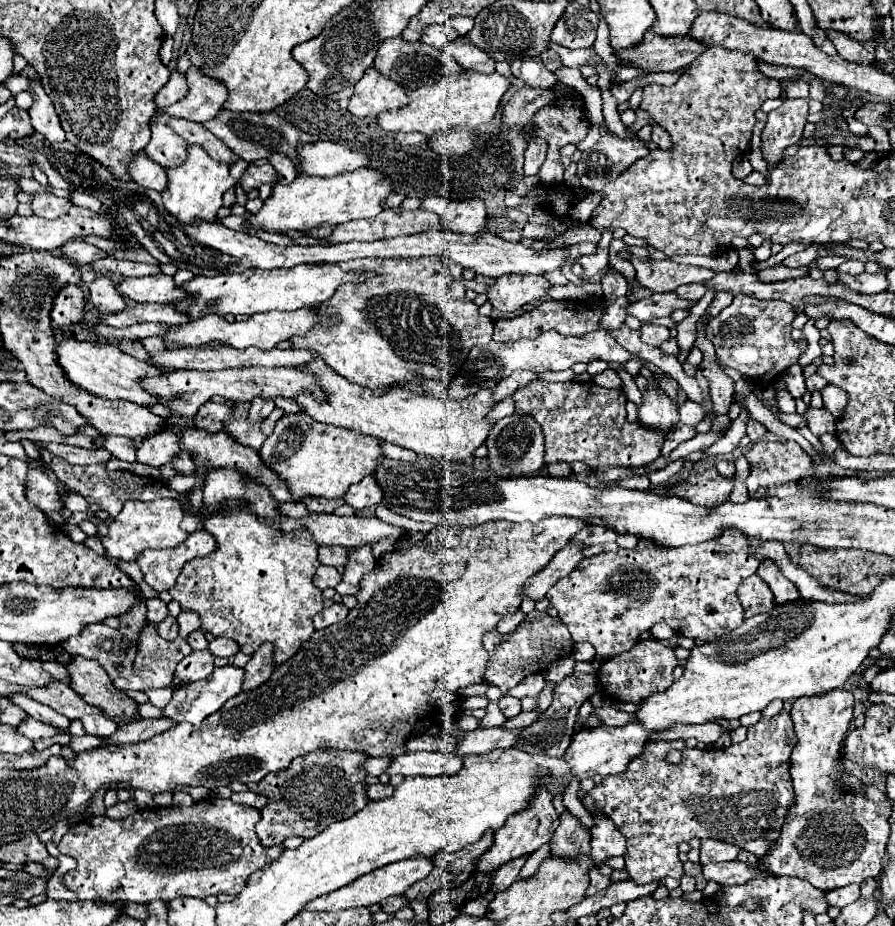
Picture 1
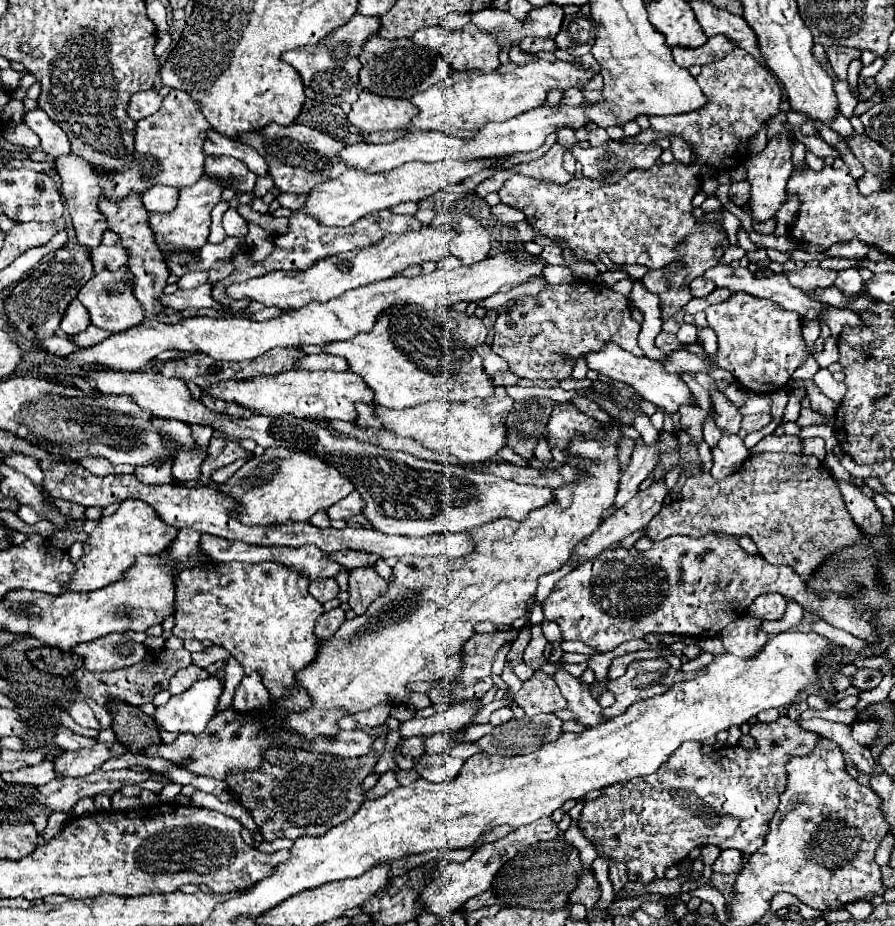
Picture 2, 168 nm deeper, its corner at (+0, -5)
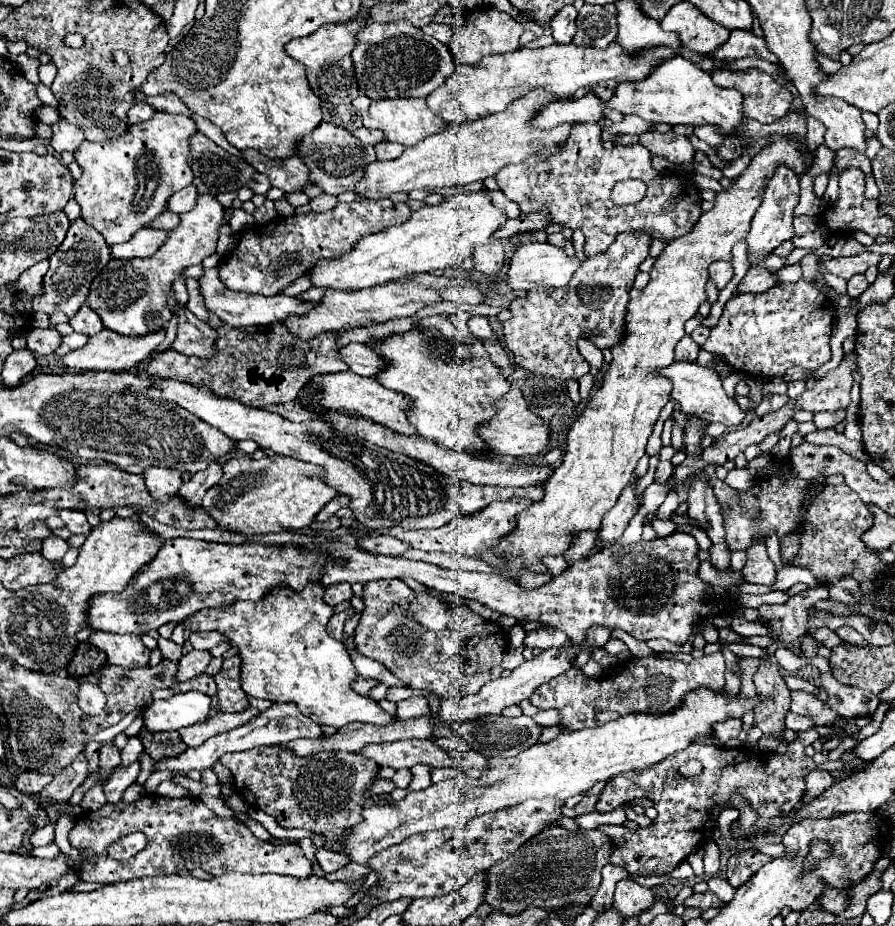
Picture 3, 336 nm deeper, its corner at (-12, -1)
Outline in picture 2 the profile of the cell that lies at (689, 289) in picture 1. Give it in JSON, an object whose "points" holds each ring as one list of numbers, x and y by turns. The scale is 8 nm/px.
{"points":[[697,277,697,279,693,279,693,281,691,281,691,295,693,295,693,297,709,295,713,289,715,289,715,283,709,283,709,279]]}

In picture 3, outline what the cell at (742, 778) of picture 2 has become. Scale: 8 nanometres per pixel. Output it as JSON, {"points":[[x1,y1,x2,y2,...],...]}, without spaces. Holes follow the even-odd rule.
{"points":[[807,729,797,733,795,741,791,741,785,753,763,753,757,749,747,747,715,747,693,743,689,751,681,751,681,755,671,755,669,765,661,761,657,767,649,771,629,771,629,775,617,775,617,779,609,779,603,793,599,795,597,813,609,813,617,809,621,803,629,803,635,799,649,799,651,803,659,803,659,815,647,827,629,829,623,825,601,825,597,827,603,831,611,843,611,859,609,863,615,867,623,867,631,875,639,877,653,877,653,875,667,875,671,873,681,861,685,861,695,847,701,845,705,837,709,837,717,817,723,809,729,809,729,799,739,793,743,799,751,803,751,809,757,813,757,821,753,823,753,835,765,837,771,827,785,819,795,805,799,803,805,783,803,775,815,769,815,761,805,753,805,747,819,739,817,729],[689,759,699,759,703,765,701,775,697,777,681,777,677,769,681,763]]}

